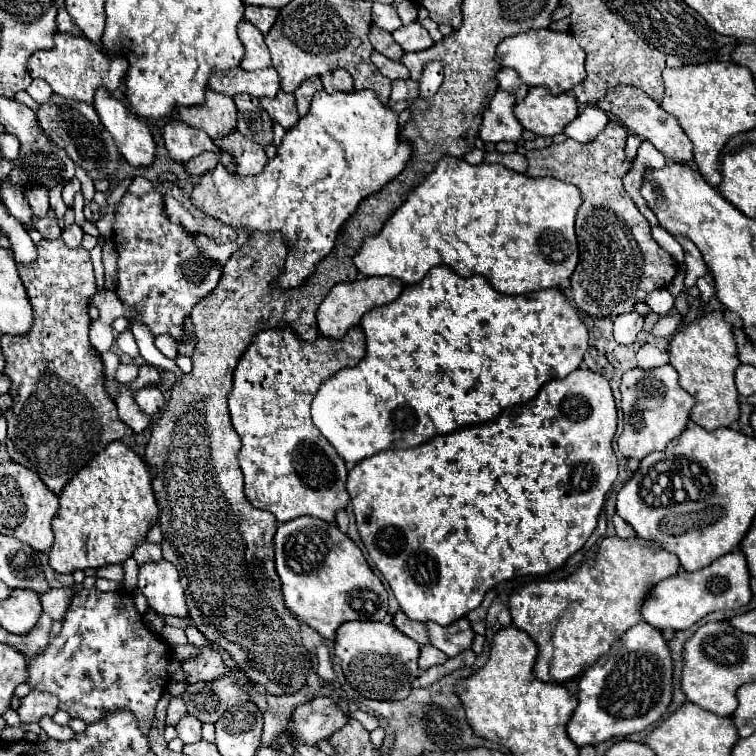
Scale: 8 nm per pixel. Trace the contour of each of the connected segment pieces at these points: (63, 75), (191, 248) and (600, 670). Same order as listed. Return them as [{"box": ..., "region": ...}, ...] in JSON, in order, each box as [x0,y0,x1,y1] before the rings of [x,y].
[{"box":[27,33,129,103],"region":[[[55,33],[53,35],[55,47],[49,51],[37,51],[29,57],[27,67],[33,79],[41,77],[45,79],[55,93],[75,99],[93,103],[95,89],[105,85],[109,91],[115,91],[123,79],[123,75],[129,69],[129,61],[123,55],[107,55],[101,49],[97,49],[87,37],[71,35],[71,33]]]},{"box":[113,177,221,343],"region":[[[135,177],[116,211],[113,241],[119,253],[115,293],[125,307],[135,311],[133,321],[141,321],[153,335],[171,335],[177,343],[187,343],[185,319],[191,309],[221,279],[221,265],[205,257],[195,245],[195,235],[173,223],[165,213],[165,197],[145,177]]]},{"box":[567,621,673,747],"region":[[[645,621],[631,627],[619,641],[611,645],[609,653],[599,657],[599,661],[583,673],[579,681],[577,697],[579,697],[579,705],[567,723],[567,733],[577,747],[599,745],[613,737],[627,737],[631,733],[639,733],[651,727],[653,723],[657,723],[659,717],[667,711],[673,697],[673,659],[671,659],[671,649],[663,639],[661,631]]]}]

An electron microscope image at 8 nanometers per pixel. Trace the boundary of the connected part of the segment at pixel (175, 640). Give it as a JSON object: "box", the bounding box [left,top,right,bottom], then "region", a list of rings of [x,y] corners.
{"box":[161,625,187,645],"region":[[[165,625],[163,631],[161,631],[161,635],[163,635],[163,639],[167,639],[173,645],[187,645],[187,637],[185,637],[185,631],[183,629]]]}

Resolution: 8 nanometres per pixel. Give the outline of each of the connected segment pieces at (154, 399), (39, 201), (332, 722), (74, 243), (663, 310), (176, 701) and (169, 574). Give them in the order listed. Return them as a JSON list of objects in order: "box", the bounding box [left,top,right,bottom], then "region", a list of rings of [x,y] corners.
[{"box":[135,387,165,415],"region":[[[143,387],[143,389],[135,391],[135,401],[145,415],[155,415],[165,405],[163,393],[159,391],[159,387]]]},{"box":[27,187,49,217],"region":[[[35,187],[35,191],[27,191],[27,201],[35,213],[35,217],[47,217],[49,213],[49,195],[43,187]]]},{"box":[289,697,349,745],"region":[[[315,697],[293,711],[289,733],[307,745],[315,745],[319,739],[331,737],[349,719],[349,713],[345,713],[335,699]]]},{"box":[61,223,83,247],"region":[[[75,223],[69,225],[69,227],[65,227],[63,233],[61,233],[61,239],[65,241],[67,247],[79,247],[79,245],[81,245],[81,237],[83,237],[83,231],[81,231],[81,227],[75,225]]]},{"box":[647,289,675,315],"region":[[[659,289],[659,291],[653,291],[649,297],[647,297],[647,305],[651,307],[653,313],[657,315],[669,315],[675,307],[673,303],[673,295],[667,291],[667,289]]]},{"box":[167,695,187,725],"region":[[[177,695],[177,697],[171,697],[169,709],[167,709],[167,723],[169,723],[169,725],[175,725],[185,713],[187,713],[187,709],[185,709],[183,699],[181,699],[179,695]]]},{"box":[137,559,187,615],"region":[[[161,559],[139,567],[137,589],[147,597],[149,607],[159,615],[187,615],[183,587],[179,583],[177,569]]]}]

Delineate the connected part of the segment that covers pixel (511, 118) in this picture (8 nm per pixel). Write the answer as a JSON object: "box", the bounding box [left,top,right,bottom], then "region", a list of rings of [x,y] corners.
{"box":[479,89,523,143],"region":[[[499,89],[483,113],[479,137],[491,143],[519,141],[523,135],[523,125],[515,119],[513,107],[515,107],[515,97]]]}

